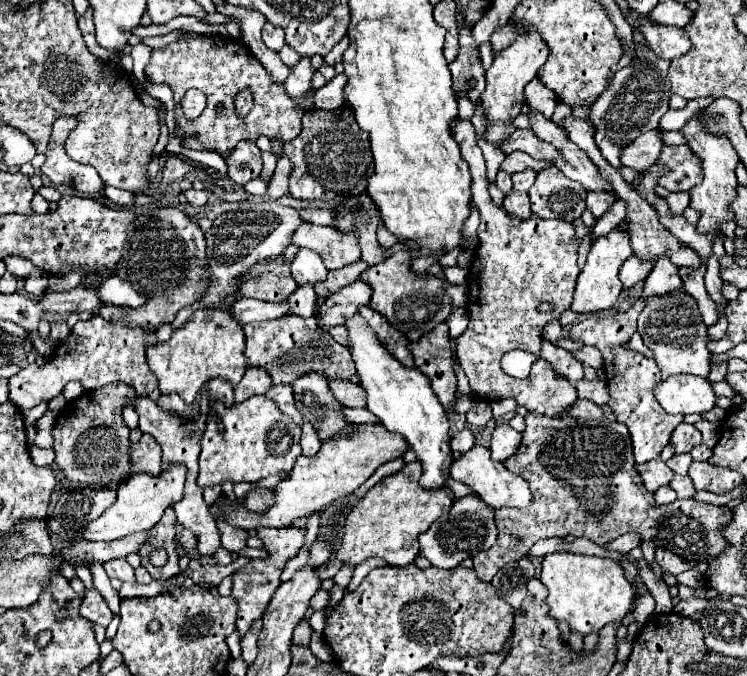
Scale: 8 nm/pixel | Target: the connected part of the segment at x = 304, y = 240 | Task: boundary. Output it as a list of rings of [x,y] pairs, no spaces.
[[[310,222],[300,224],[292,232],[292,244],[298,248],[312,248],[318,252],[328,270],[342,268],[360,258],[360,248],[356,244],[356,236],[342,234],[330,226],[316,226]]]

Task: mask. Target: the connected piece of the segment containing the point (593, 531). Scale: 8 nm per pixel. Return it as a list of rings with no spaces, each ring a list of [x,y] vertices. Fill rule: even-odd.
[[[534,412],[524,416],[526,430],[522,434],[522,444],[516,454],[506,462],[506,468],[518,476],[522,476],[534,494],[534,504],[524,512],[516,510],[500,510],[496,514],[498,538],[496,544],[488,550],[482,550],[474,558],[474,570],[480,580],[490,582],[498,568],[508,562],[520,560],[528,554],[530,546],[546,536],[582,536],[592,540],[598,546],[608,544],[616,536],[634,532],[640,536],[642,542],[654,540],[656,548],[666,548],[676,556],[688,562],[704,562],[708,556],[716,556],[716,552],[724,550],[724,538],[720,536],[718,528],[730,520],[730,508],[726,506],[712,506],[704,502],[688,500],[674,500],[672,504],[658,506],[652,494],[644,488],[642,478],[636,470],[634,454],[632,454],[632,440],[628,436],[628,428],[616,420],[590,420],[580,422],[572,420],[572,416],[564,414],[560,418],[548,418]]]

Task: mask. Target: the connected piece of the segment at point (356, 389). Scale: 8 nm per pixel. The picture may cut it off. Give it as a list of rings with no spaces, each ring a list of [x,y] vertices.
[[[328,380],[334,396],[348,408],[366,408],[366,392],[350,380]]]

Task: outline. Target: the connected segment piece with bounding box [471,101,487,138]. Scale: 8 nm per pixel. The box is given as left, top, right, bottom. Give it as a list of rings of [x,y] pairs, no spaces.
[[[480,101],[475,103],[476,112],[472,117],[471,122],[474,125],[476,138],[486,131],[486,118],[484,118],[483,108]]]

